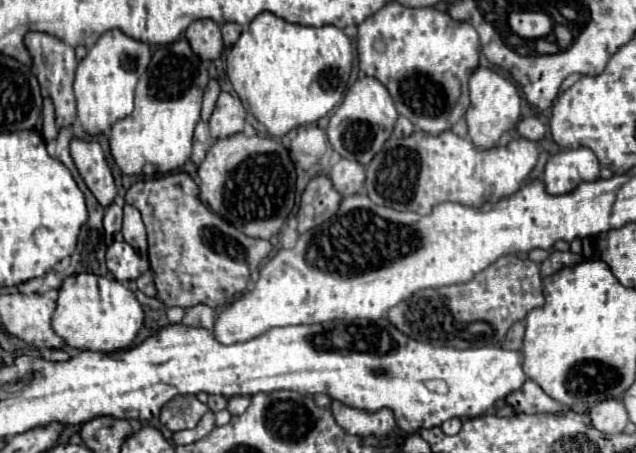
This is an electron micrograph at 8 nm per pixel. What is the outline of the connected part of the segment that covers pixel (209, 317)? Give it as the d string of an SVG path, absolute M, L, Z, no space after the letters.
M195 305L185 309L185 319L183 325L187 327L203 327L203 329L213 329L215 325L215 311L207 305Z

